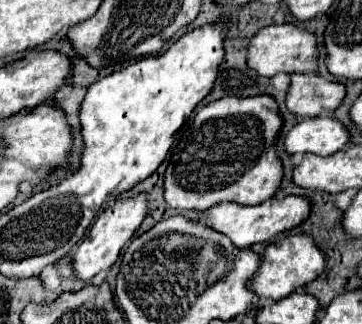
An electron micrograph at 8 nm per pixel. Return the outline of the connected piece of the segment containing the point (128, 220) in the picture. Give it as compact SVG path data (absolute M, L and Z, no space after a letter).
M143 194L135 198L127 198L127 200L117 200L113 206L103 210L99 218L95 220L95 224L91 226L89 234L81 240L77 250L71 254L71 266L73 266L75 278L89 282L95 274L113 266L119 258L121 248L131 240L133 232L139 228L143 218L145 218L145 196Z

